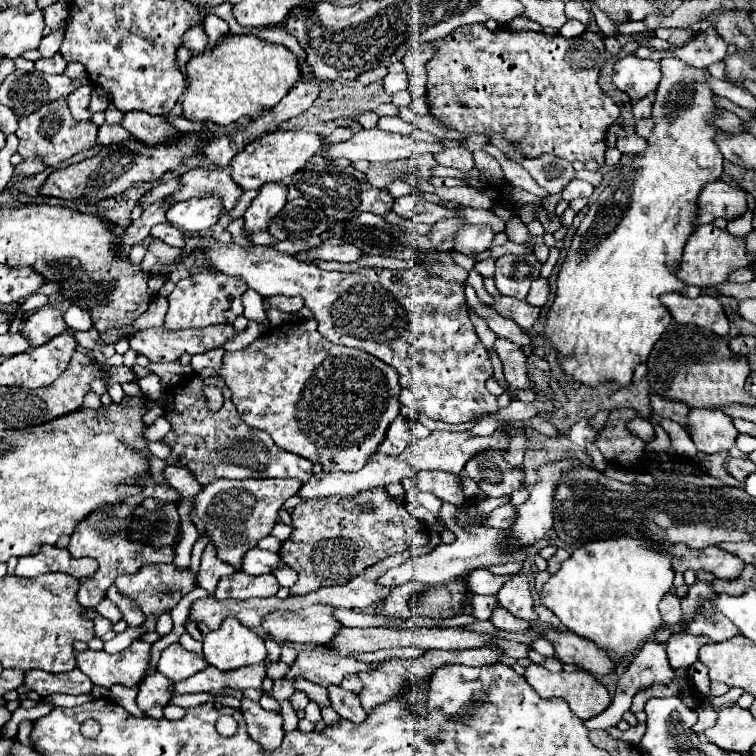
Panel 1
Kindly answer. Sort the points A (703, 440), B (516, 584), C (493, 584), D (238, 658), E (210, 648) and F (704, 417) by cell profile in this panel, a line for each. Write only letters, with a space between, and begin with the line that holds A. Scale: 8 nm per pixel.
A F
B
C
D E

